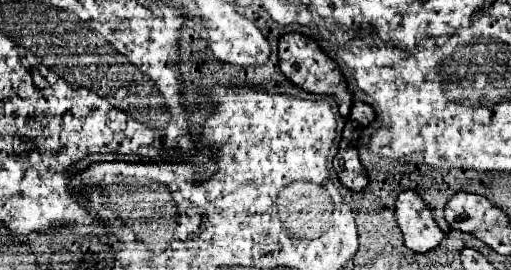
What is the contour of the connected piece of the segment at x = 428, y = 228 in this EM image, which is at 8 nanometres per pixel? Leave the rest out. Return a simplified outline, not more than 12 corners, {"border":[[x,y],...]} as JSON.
{"border":[[417,192],[397,196],[397,222],[407,248],[439,246],[431,208]]}

